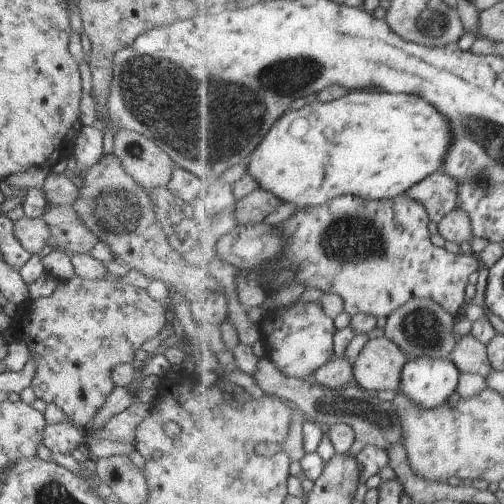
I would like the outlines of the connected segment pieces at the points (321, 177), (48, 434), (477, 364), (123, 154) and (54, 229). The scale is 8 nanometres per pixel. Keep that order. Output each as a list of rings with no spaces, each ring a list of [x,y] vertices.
[[[354,90],[329,104],[312,102],[304,106],[301,110],[286,112],[275,123],[275,130],[271,130],[267,140],[263,140],[263,146],[251,156],[249,164],[240,169],[247,170],[259,186],[278,196],[281,202],[303,209],[321,206],[343,194],[355,194],[371,201],[398,197],[442,170],[454,144],[452,122],[419,95]]]
[[[67,418],[60,423],[46,424],[42,434],[42,444],[55,454],[69,455],[81,446],[82,434]]]
[[[471,333],[461,336],[449,358],[465,374],[473,373],[487,379],[494,371],[487,345],[477,340]]]
[[[119,129],[112,140],[112,152],[122,164],[124,171],[138,184],[142,190],[149,192],[157,186],[166,186],[170,174],[175,168],[174,162],[152,140],[135,134],[135,131]]]
[[[53,205],[47,209],[41,220],[49,227],[49,246],[53,251],[65,254],[88,253],[89,249],[98,241],[95,235],[82,223],[70,206]]]

